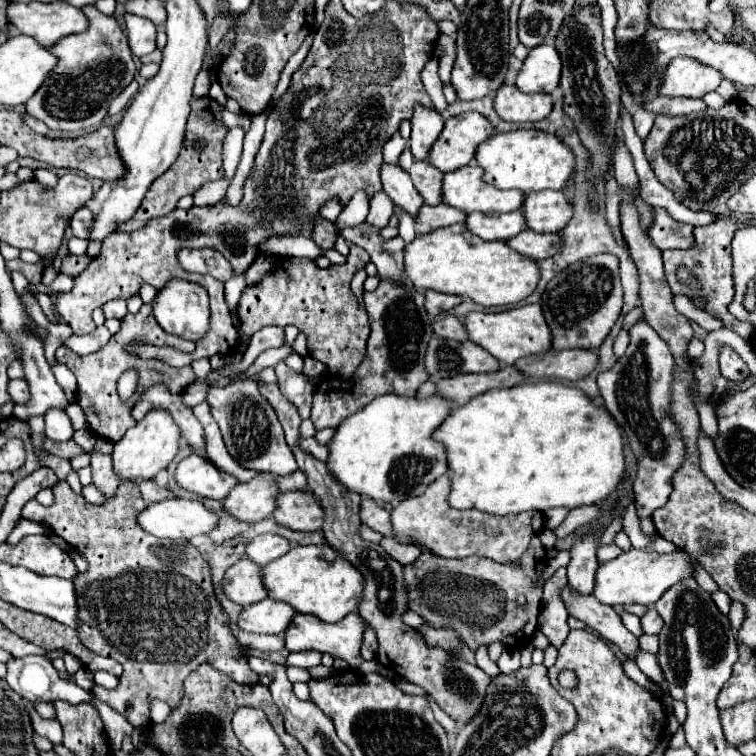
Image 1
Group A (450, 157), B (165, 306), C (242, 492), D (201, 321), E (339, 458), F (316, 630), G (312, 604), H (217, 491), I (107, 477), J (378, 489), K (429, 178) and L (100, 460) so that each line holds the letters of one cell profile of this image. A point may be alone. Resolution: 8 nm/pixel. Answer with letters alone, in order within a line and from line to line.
A
B D
C
E J
F
G
H
I L
K

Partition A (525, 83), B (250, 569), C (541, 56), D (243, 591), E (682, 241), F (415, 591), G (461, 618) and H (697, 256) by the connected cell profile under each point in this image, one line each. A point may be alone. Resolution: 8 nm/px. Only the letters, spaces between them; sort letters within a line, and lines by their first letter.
A C
B D
E
F G
H

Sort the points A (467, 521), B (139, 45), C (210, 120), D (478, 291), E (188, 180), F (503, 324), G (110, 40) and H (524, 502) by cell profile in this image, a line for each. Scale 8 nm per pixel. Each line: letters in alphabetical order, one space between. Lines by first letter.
A
B
C E
D
F
G
H

